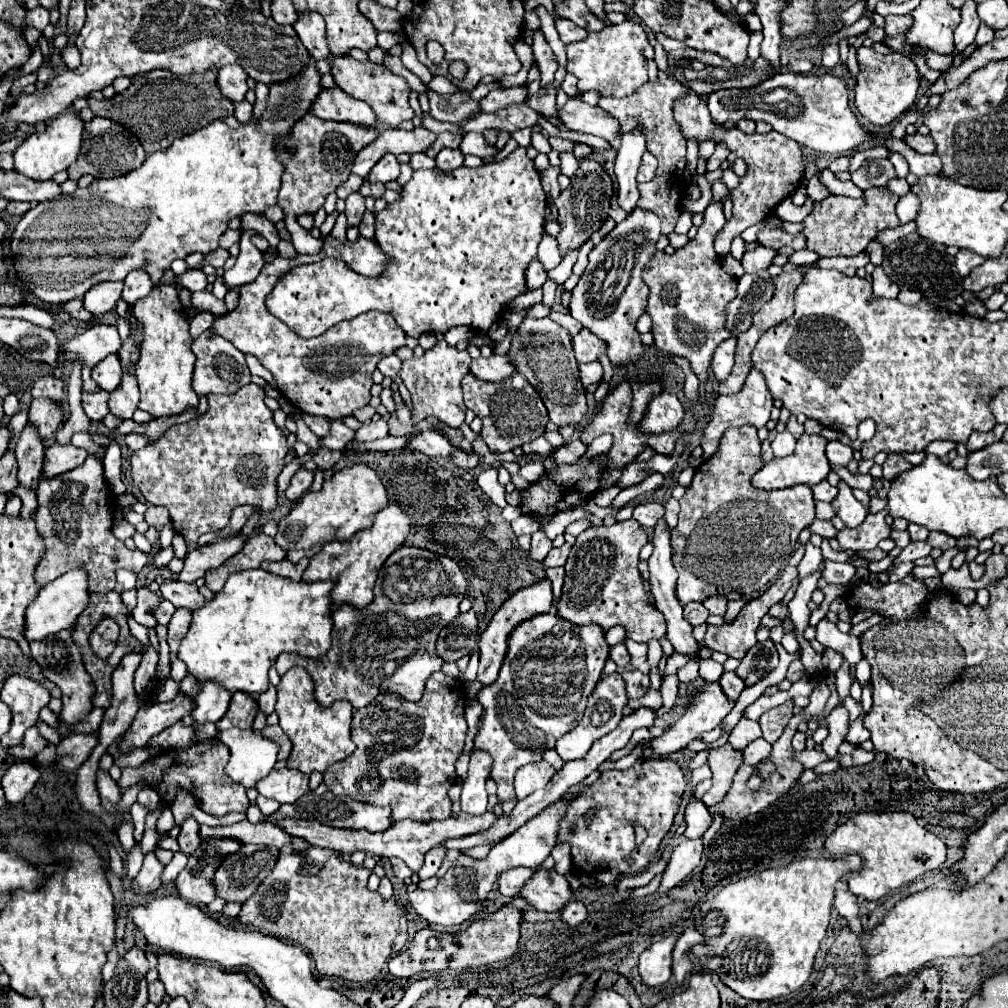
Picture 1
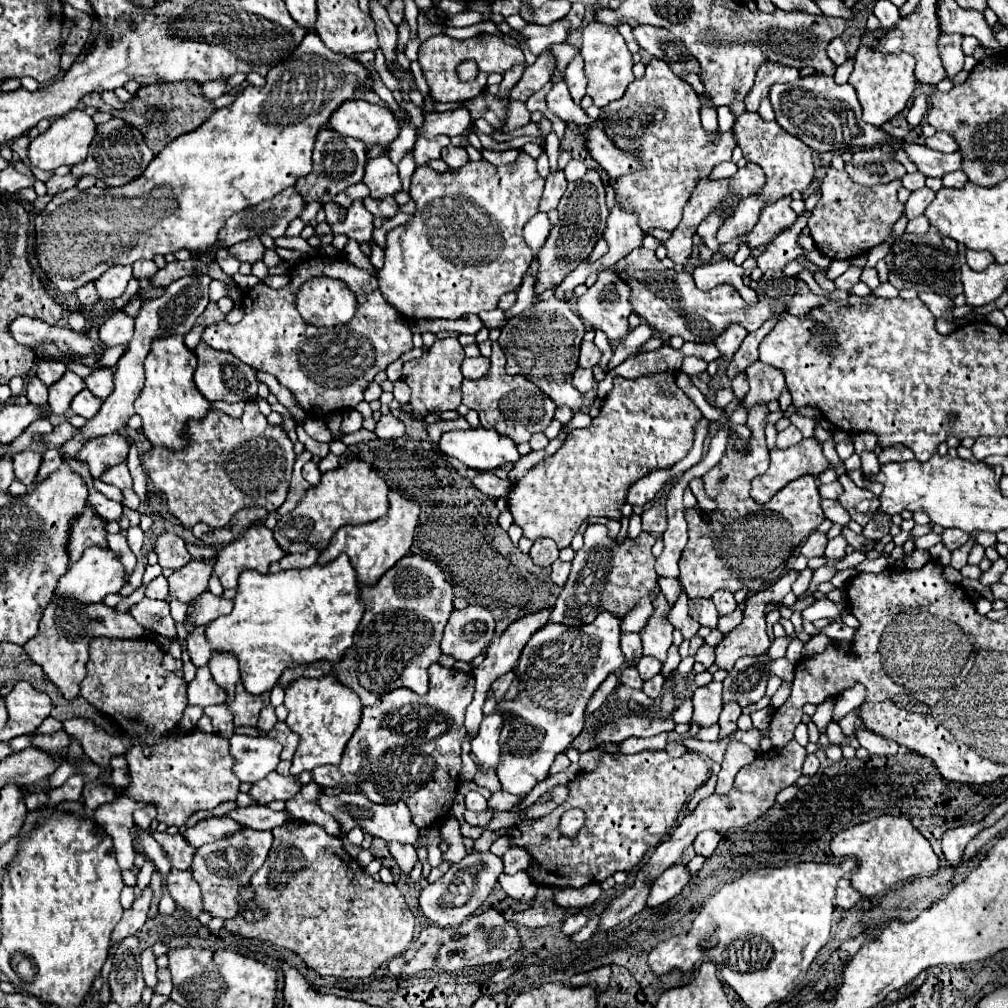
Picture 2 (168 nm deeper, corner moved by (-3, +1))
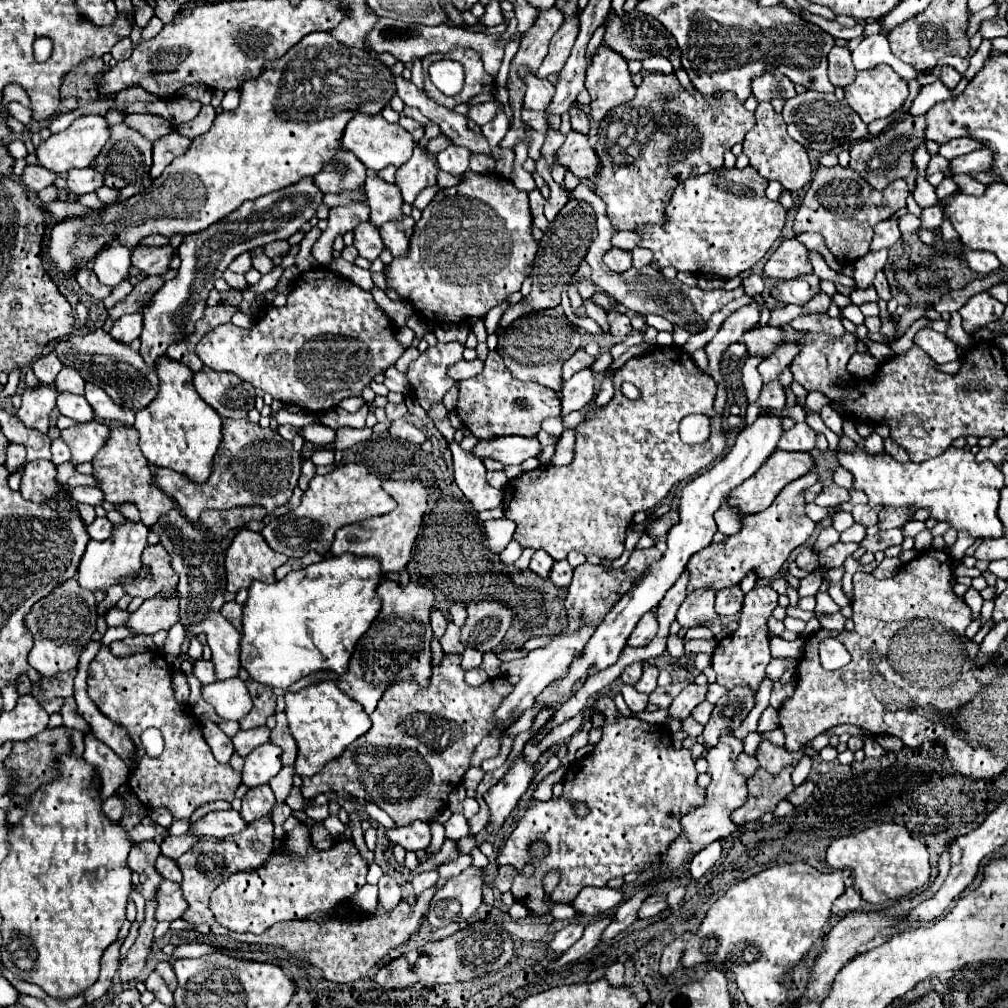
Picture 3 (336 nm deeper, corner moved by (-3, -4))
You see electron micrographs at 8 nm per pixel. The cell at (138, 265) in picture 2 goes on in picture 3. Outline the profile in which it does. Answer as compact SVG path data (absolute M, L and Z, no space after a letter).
M167 244L163 248L145 248L139 246L135 254L131 256L133 266L139 268L139 272L147 276L163 276L169 270L169 258L175 254L175 250Z

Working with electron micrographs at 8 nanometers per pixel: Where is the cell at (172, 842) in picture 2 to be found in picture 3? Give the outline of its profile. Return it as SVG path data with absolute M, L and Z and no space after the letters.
M163 854L157 858L155 868L157 868L157 872L159 872L163 878L167 878L167 880L181 882L181 878L183 878L183 874L181 874L181 870L179 870L177 862L175 862L175 860L171 860L171 858L167 858L167 856L163 856Z

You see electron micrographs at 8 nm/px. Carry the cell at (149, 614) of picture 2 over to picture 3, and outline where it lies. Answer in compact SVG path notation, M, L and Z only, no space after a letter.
M113 608L107 612L107 626L123 626L129 620L129 612L127 610L119 610Z

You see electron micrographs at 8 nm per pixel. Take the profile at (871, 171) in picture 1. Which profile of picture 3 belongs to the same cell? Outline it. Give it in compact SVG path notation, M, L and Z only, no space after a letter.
M909 116L909 118L901 120L895 128L883 130L877 136L855 142L849 150L851 170L855 170L875 190L887 188L897 178L907 178L913 172L913 150L921 140L925 140L923 128L925 128L923 116Z

